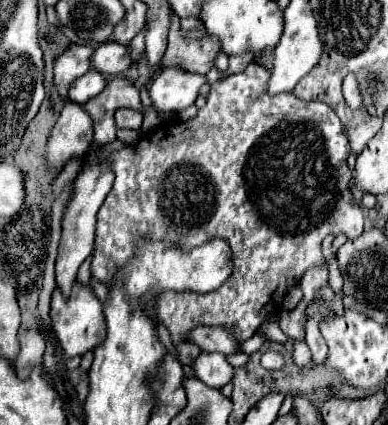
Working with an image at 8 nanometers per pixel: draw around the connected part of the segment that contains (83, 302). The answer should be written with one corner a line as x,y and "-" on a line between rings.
73,286
73,294
69,300
61,298
61,292
53,292
51,300
51,320
53,320
53,334
59,338
63,352
73,356
83,356
87,350
95,350
97,344
105,340
105,314
101,300
91,292
87,286

